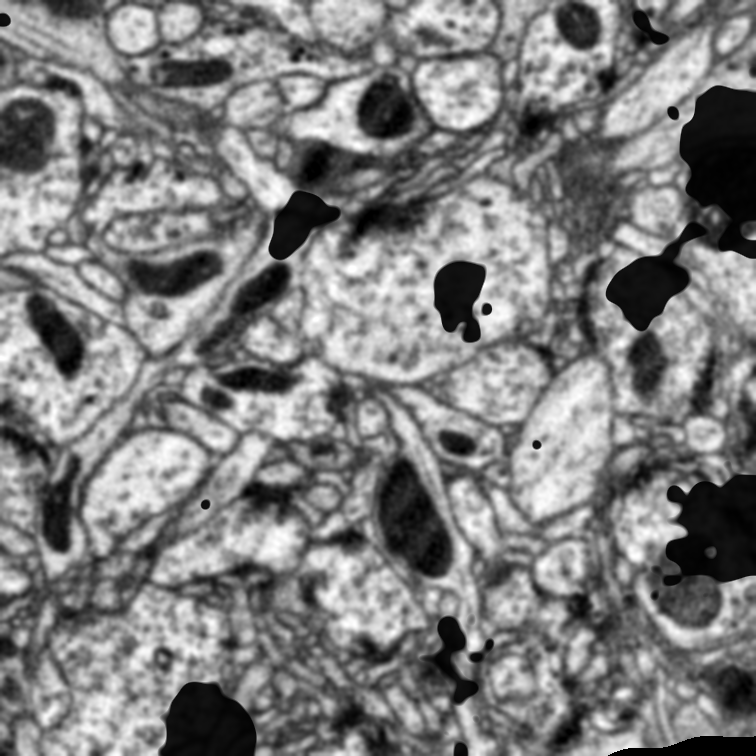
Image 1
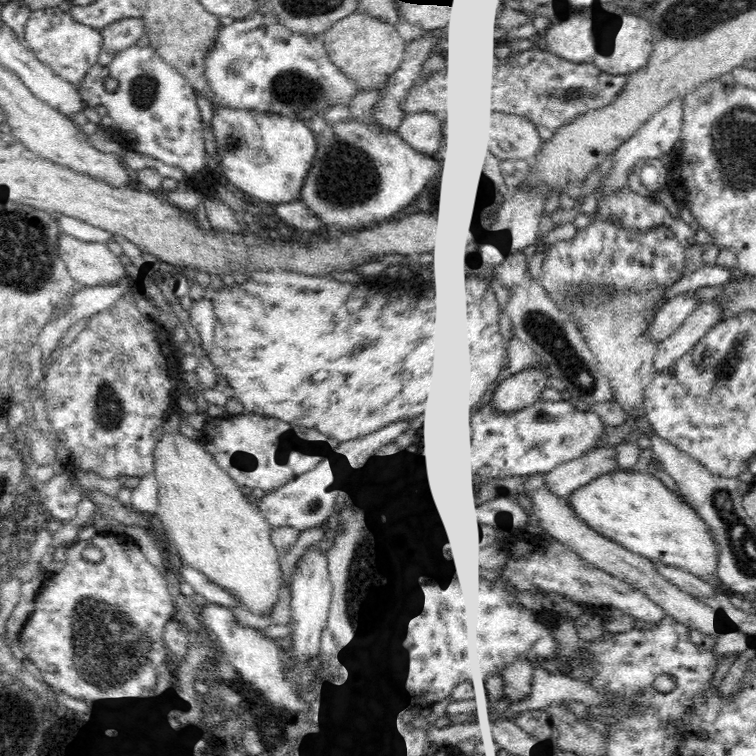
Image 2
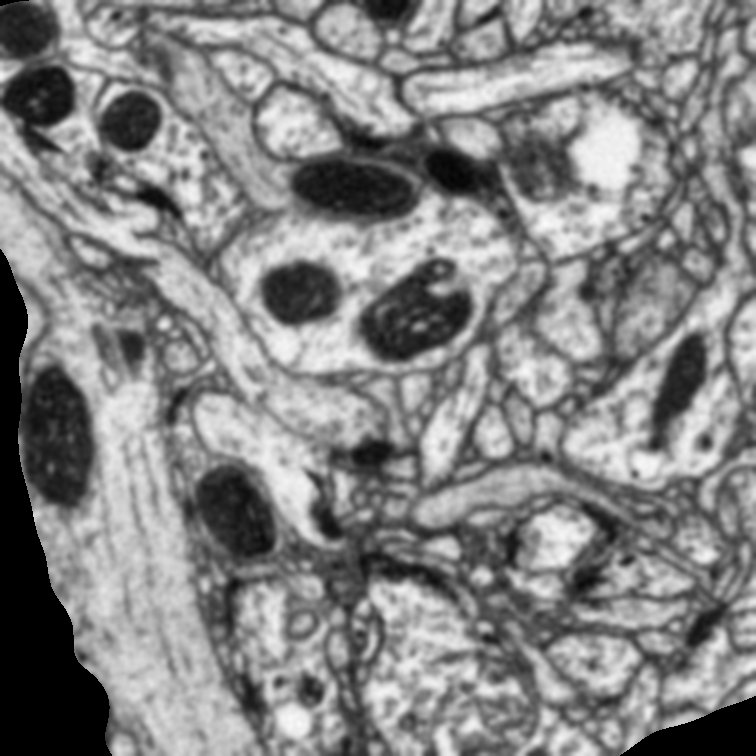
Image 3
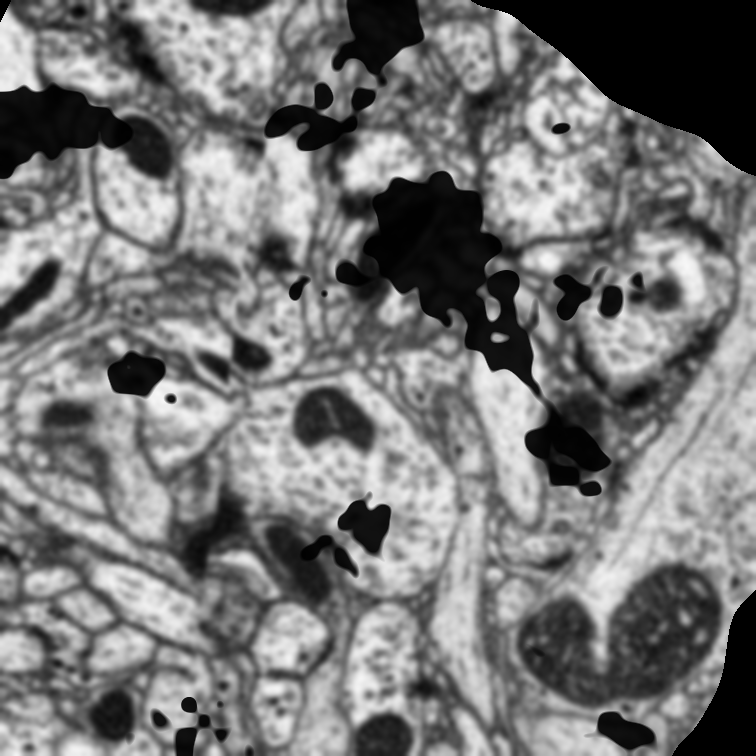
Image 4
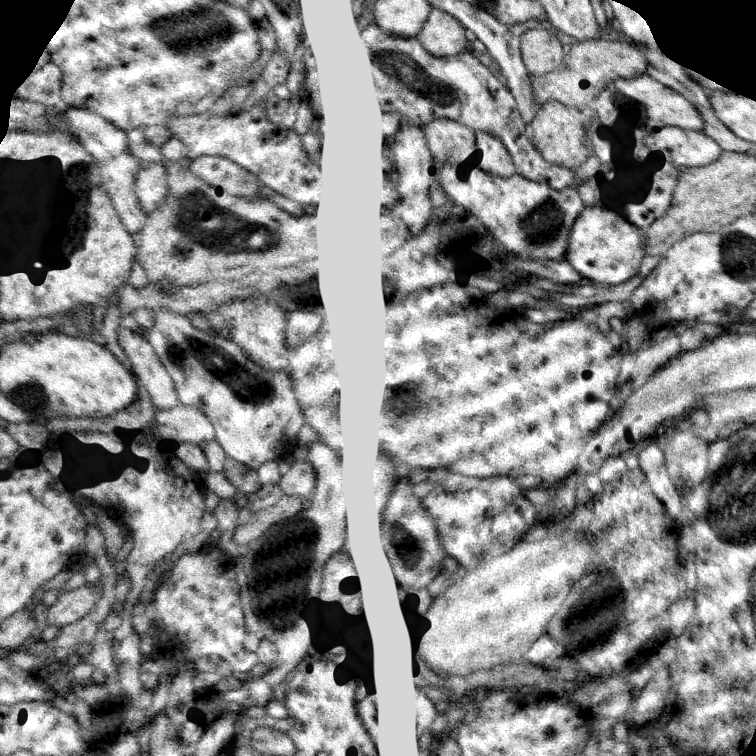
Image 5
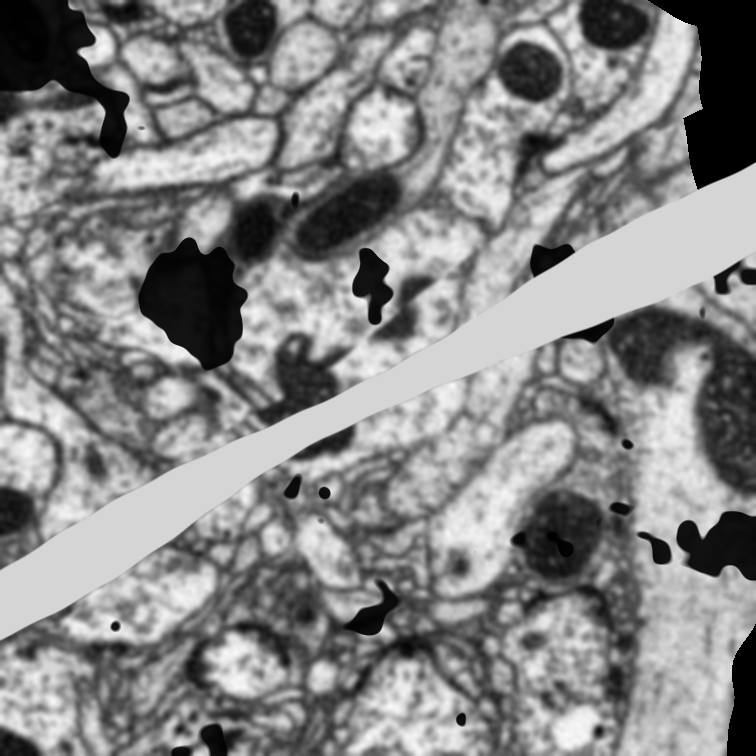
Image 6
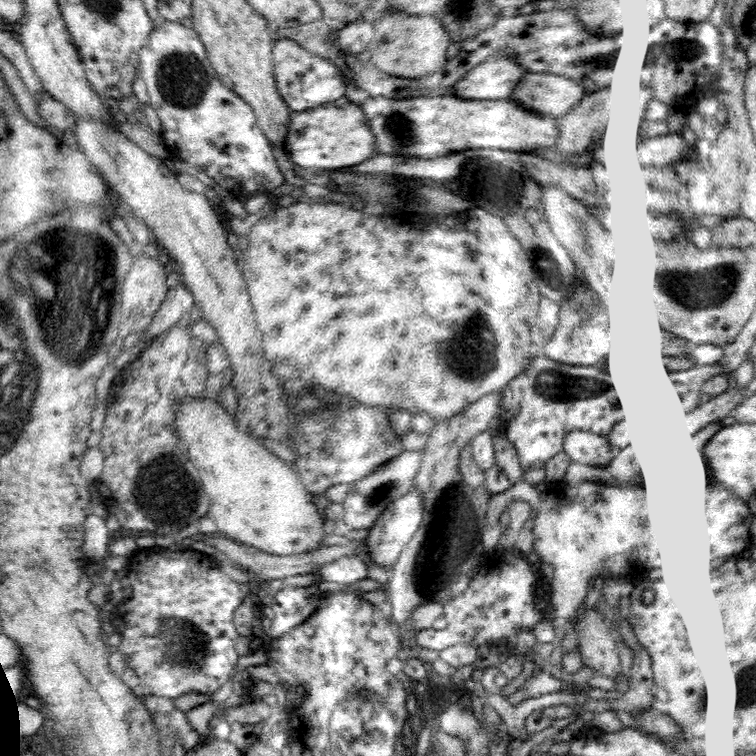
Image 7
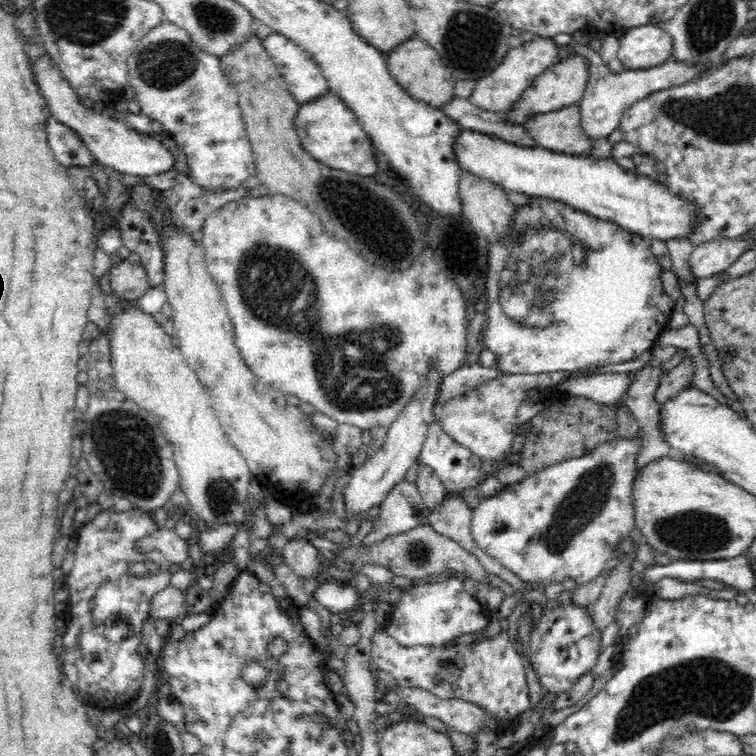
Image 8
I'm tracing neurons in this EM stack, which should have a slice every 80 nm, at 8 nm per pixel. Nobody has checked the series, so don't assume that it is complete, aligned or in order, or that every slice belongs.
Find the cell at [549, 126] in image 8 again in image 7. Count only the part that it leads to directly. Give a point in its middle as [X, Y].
[551, 95]

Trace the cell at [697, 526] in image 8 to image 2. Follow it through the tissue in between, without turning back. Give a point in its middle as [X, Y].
[635, 511]

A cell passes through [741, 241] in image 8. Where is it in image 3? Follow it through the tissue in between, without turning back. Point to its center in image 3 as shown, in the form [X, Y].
[678, 79]

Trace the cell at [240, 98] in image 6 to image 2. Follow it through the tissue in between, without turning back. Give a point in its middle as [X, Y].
[422, 133]

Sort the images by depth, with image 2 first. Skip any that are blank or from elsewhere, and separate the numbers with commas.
2, 1, 5, 7, 4, 6, 3, 8

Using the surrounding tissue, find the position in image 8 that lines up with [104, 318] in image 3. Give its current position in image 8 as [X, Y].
[50, 215]

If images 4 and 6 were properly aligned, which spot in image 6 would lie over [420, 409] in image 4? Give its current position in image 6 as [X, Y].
[383, 475]

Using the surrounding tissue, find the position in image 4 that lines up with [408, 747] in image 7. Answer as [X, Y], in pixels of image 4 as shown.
[535, 70]

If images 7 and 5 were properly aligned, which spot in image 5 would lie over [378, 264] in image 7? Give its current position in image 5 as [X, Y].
[519, 367]

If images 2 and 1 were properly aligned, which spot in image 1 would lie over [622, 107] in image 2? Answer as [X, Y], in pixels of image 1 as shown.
[144, 88]

